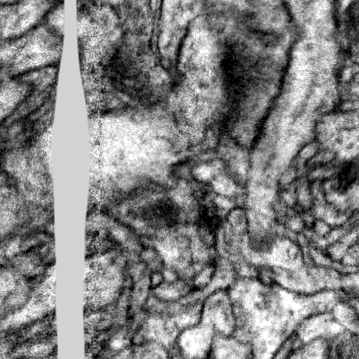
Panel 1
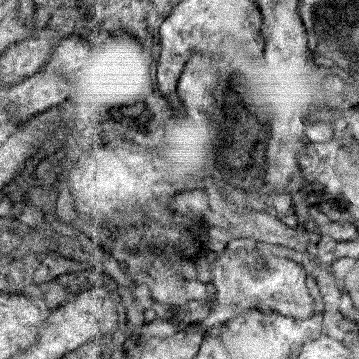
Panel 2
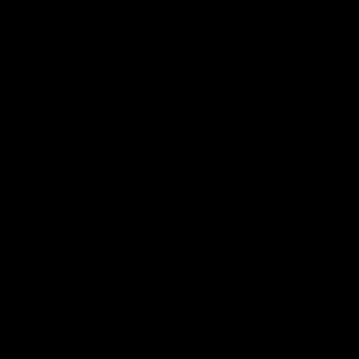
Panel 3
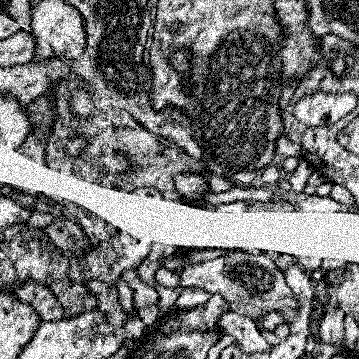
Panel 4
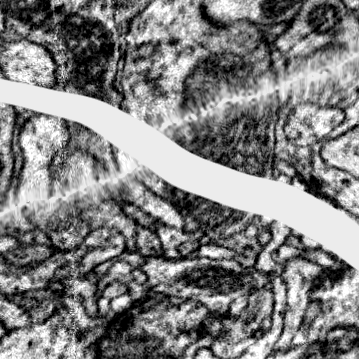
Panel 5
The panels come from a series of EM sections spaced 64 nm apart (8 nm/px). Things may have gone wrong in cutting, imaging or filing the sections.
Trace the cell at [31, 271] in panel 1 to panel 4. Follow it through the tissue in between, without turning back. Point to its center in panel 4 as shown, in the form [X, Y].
[47, 308]

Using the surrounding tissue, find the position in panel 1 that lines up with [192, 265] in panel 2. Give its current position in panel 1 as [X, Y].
[197, 228]

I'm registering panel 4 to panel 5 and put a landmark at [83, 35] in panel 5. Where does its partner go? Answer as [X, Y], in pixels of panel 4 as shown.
[115, 7]

